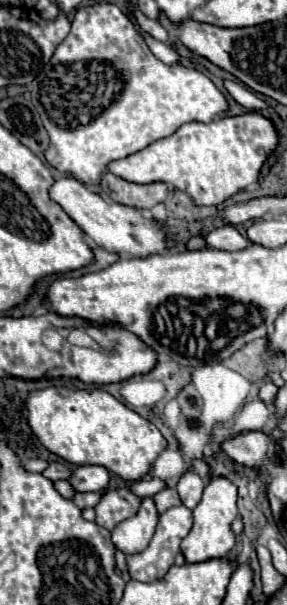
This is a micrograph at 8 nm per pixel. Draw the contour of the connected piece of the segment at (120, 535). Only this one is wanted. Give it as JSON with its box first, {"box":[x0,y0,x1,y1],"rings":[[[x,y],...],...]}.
{"box":[112,498,158,556],"rings":[[[144,498],[138,514],[120,522],[120,526],[112,530],[112,542],[120,552],[128,556],[140,554],[152,540],[156,524],[158,524],[156,506],[152,498]]]}

